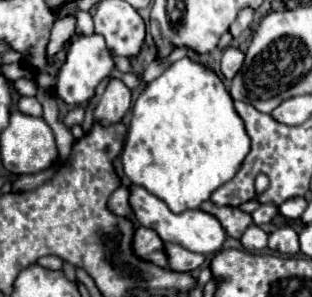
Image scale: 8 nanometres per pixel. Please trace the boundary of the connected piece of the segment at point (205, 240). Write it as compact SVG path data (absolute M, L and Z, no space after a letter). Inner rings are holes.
M130 185L130 189L132 189L130 205L134 209L136 219L144 227L154 229L166 243L176 243L176 245L180 245L184 249L190 249L190 251L202 253L202 255L216 255L216 251L222 249L228 235L226 235L224 227L220 225L220 221L214 215L210 215L206 211L200 211L200 209L188 209L184 213L172 213L162 199L154 197L146 189L136 187L136 185Z

